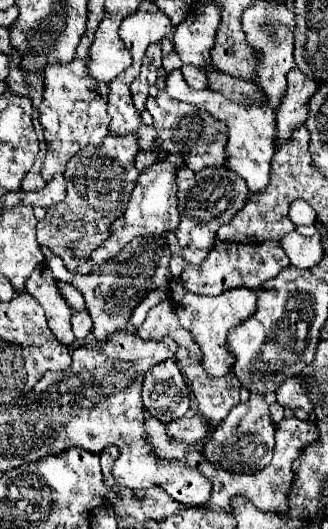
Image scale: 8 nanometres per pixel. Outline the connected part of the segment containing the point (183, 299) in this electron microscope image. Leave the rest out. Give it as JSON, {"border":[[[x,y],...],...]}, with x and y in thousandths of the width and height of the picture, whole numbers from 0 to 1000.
{"border":[[[524,543],[518,565],[537,580],[537,592],[549,599],[549,614],[573,622],[591,641],[604,645],[616,667],[622,667],[622,698],[646,713],[677,713],[701,705],[707,698],[707,664],[695,660],[689,633],[707,618],[732,614],[744,603],[756,603],[780,588],[780,550],[762,546],[701,546],[695,554],[677,554],[665,561],[622,561],[598,554],[573,554],[555,543]]]}

